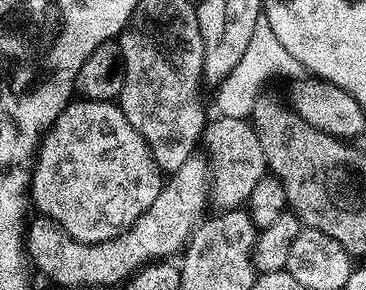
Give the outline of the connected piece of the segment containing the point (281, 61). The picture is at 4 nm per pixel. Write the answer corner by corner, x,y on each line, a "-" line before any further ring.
261,17
257,21
256,27
250,39
245,53
240,59
240,63
228,73
217,87
216,107
219,116
228,116
230,118
246,119
251,116
254,104
262,96
266,81
274,77
290,77
292,81
299,80
305,76
306,70
302,63
291,57
282,43
279,43
277,35
271,30
268,21

